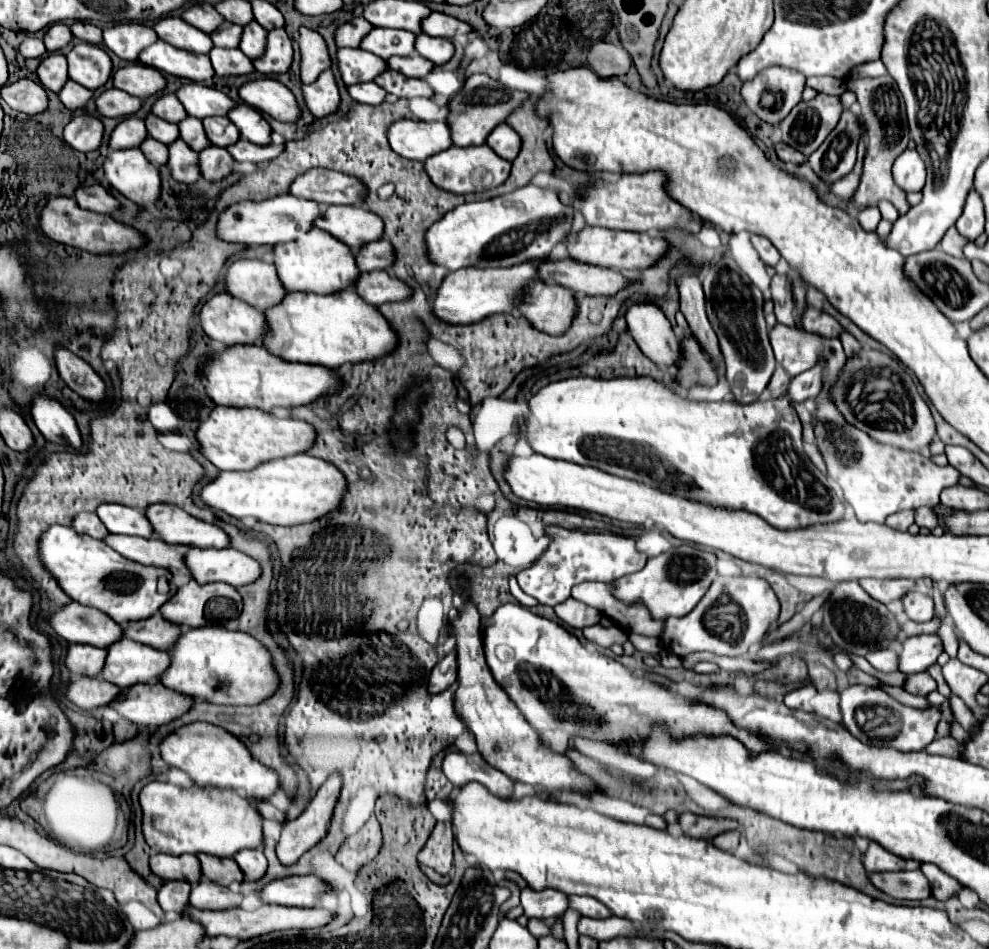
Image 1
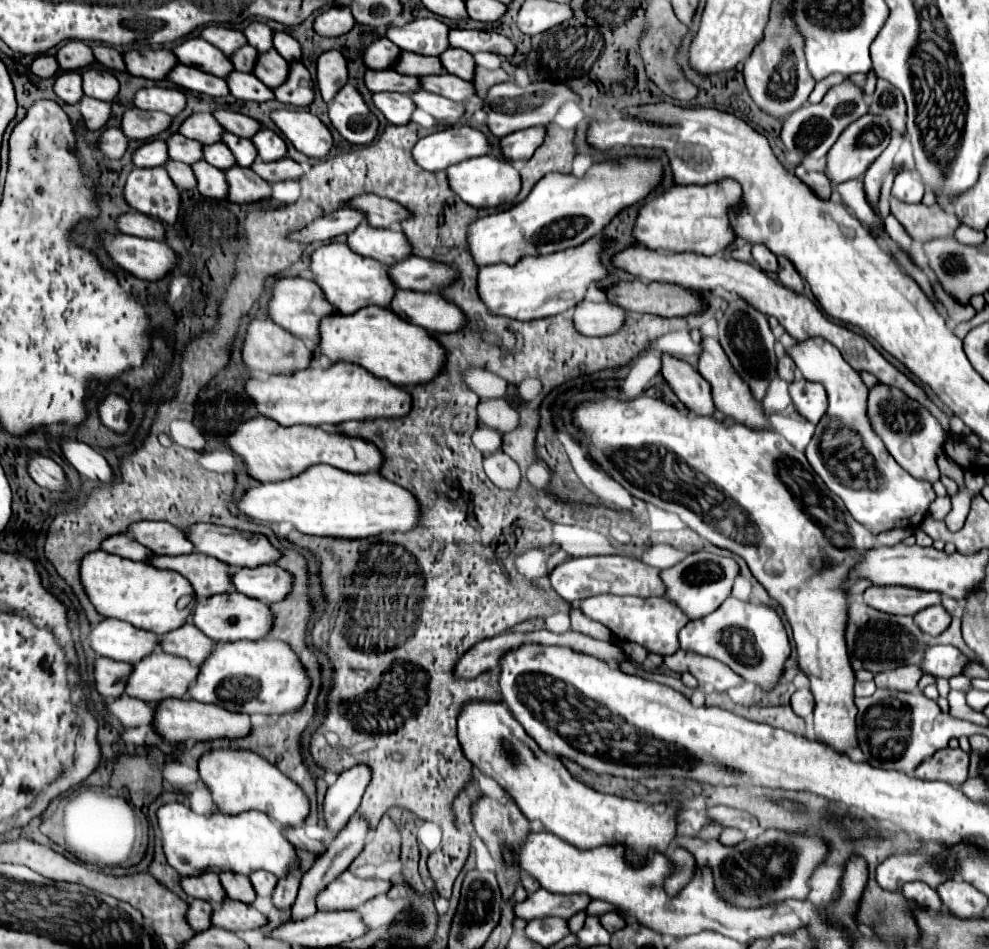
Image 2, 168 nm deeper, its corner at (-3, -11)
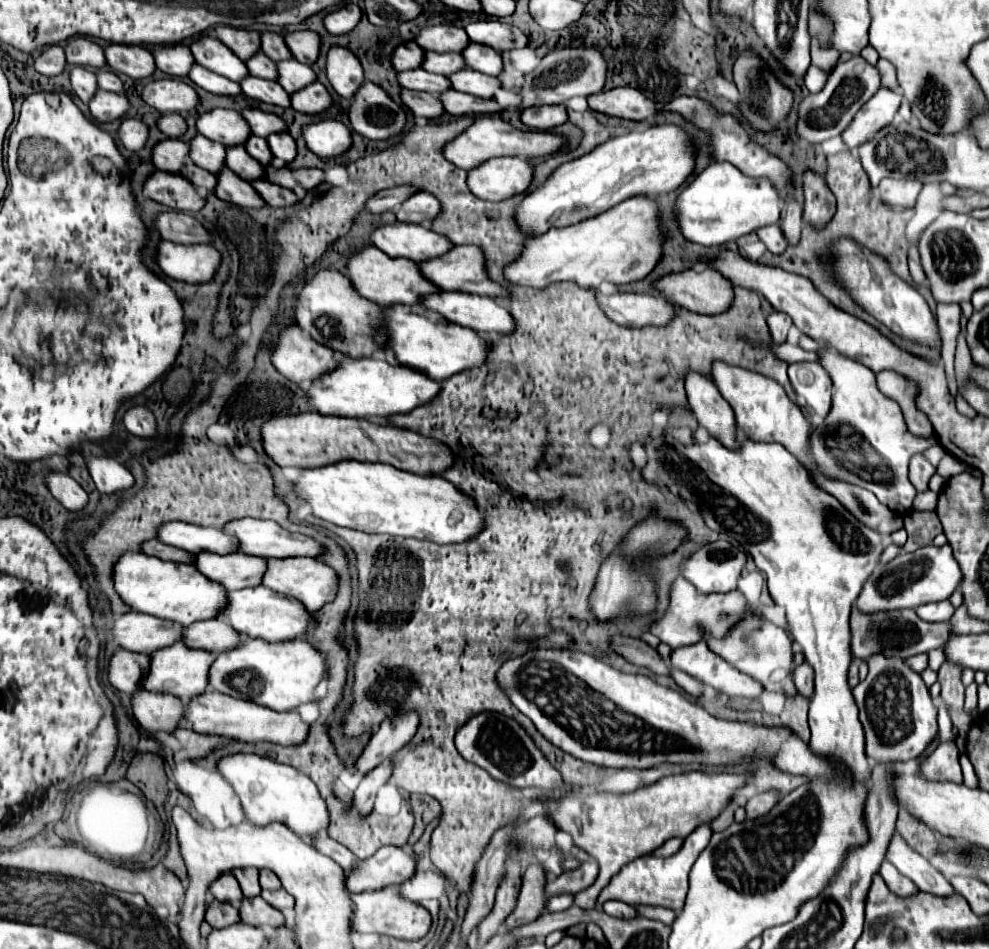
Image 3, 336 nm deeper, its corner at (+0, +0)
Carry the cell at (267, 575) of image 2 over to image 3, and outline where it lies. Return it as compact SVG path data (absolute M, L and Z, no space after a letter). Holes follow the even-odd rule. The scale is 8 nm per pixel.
M271 558L267 560L267 570L263 572L261 584L283 596L297 598L307 610L319 610L335 598L337 574L317 558Z

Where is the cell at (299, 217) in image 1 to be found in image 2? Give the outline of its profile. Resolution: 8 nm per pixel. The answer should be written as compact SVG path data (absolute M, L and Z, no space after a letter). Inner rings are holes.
M344 207L340 211L320 217L318 221L314 221L314 225L308 225L306 229L292 233L290 237L304 245L310 245L316 241L330 241L342 233L352 233L364 221L366 221L366 217L358 209Z

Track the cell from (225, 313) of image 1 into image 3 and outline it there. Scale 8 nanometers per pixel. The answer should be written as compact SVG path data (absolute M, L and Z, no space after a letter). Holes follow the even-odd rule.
M287 326L281 330L275 342L271 364L287 380L301 384L329 372L337 362L331 348L315 342L299 326Z

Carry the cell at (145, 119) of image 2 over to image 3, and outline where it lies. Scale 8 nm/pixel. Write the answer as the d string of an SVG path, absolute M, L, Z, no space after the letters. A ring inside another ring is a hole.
M169 112L169 114L159 114L157 118L157 128L167 134L169 138L177 138L181 136L185 130L187 130L187 124L185 120L181 118L181 114L177 112Z

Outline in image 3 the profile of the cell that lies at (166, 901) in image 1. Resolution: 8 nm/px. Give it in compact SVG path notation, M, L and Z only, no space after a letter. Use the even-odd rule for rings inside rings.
M209 900L207 904L207 912L205 912L205 920L213 926L213 928L225 928L231 926L235 922L239 922L239 912L237 908L233 908L227 902L219 902L219 900Z

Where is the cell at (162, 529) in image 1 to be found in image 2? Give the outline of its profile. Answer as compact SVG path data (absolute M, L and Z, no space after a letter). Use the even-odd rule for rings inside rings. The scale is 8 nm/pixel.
M212 523L194 525L194 529L190 533L190 541L196 545L196 551L212 555L220 561L226 561L232 567L254 569L258 565L270 565L270 563L274 563L282 557L282 551L276 549L264 533L250 533L250 531L240 531L240 529L234 529L234 527L212 525Z

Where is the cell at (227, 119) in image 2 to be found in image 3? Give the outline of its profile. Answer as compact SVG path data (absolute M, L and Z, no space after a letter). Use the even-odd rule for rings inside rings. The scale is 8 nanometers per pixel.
M245 108L245 110L241 110L241 114L243 114L243 118L247 120L247 124L249 124L249 128L251 128L251 132L253 132L255 136L267 138L267 136L273 134L273 132L287 130L285 122L283 122L279 116L269 114L269 112L263 112L263 110L259 110L259 108Z

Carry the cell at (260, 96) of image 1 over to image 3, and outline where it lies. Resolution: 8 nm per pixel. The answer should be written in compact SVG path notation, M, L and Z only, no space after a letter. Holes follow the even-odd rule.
M323 118L317 124L305 124L301 134L307 148L321 158L339 156L351 146L349 128L335 118Z

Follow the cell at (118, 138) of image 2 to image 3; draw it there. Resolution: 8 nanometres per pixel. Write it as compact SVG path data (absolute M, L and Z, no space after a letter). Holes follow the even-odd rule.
M125 118L117 130L117 136L127 150L135 152L135 150L141 150L143 144L147 142L147 132L149 128L143 122L135 118Z

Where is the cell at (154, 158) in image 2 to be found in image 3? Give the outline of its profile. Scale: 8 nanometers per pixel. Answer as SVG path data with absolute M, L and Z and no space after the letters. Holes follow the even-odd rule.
M177 138L161 140L151 150L151 162L157 170L179 174L185 160L187 160L187 144Z

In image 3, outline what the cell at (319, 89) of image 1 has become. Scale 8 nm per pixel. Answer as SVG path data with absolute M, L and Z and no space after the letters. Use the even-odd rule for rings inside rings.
M363 82L361 88L355 92L355 96L351 98L351 104L349 104L349 122L351 122L351 128L369 138L369 140L387 140L395 134L401 132L401 128L405 126L405 108L397 102L393 102L379 86L375 86L373 82Z

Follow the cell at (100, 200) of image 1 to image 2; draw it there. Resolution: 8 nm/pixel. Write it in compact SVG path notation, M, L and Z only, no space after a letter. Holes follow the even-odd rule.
M138 211L126 213L118 219L118 227L126 235L134 235L140 239L154 239L154 241L164 241L166 239L166 229L158 219L152 219L148 215L142 215Z

